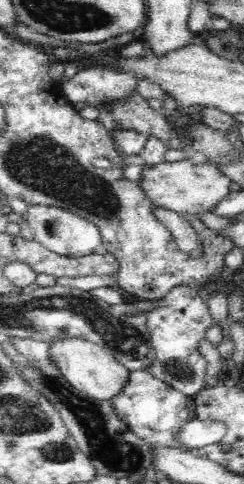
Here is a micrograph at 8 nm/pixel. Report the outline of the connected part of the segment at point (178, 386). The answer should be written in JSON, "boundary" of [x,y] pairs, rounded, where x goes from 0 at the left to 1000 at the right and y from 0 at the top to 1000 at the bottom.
{"boundary":[[[742,591],[697,601],[672,616],[631,622],[643,624],[635,638],[598,643],[615,711],[639,727],[639,742],[615,750],[602,767],[627,779],[779,820],[844,802],[844,742],[811,725],[811,709],[824,700],[844,700],[844,684],[877,671],[877,663],[836,622],[836,610],[791,605],[762,591]]]}

